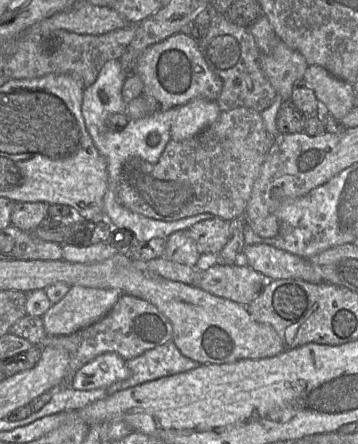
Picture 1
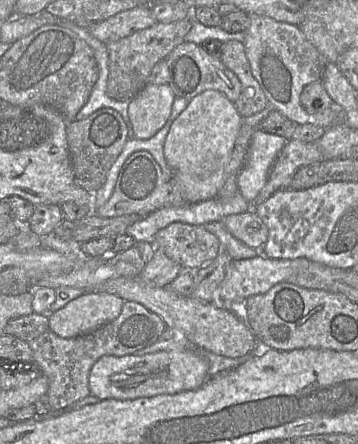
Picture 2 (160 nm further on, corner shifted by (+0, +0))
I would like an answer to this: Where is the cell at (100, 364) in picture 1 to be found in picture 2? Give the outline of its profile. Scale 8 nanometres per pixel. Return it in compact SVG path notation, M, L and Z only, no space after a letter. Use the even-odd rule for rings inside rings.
M160 351L146 355L104 355L92 366L89 373L90 395L99 400L131 400L160 394L176 394L195 390L209 378L208 363L192 352Z

